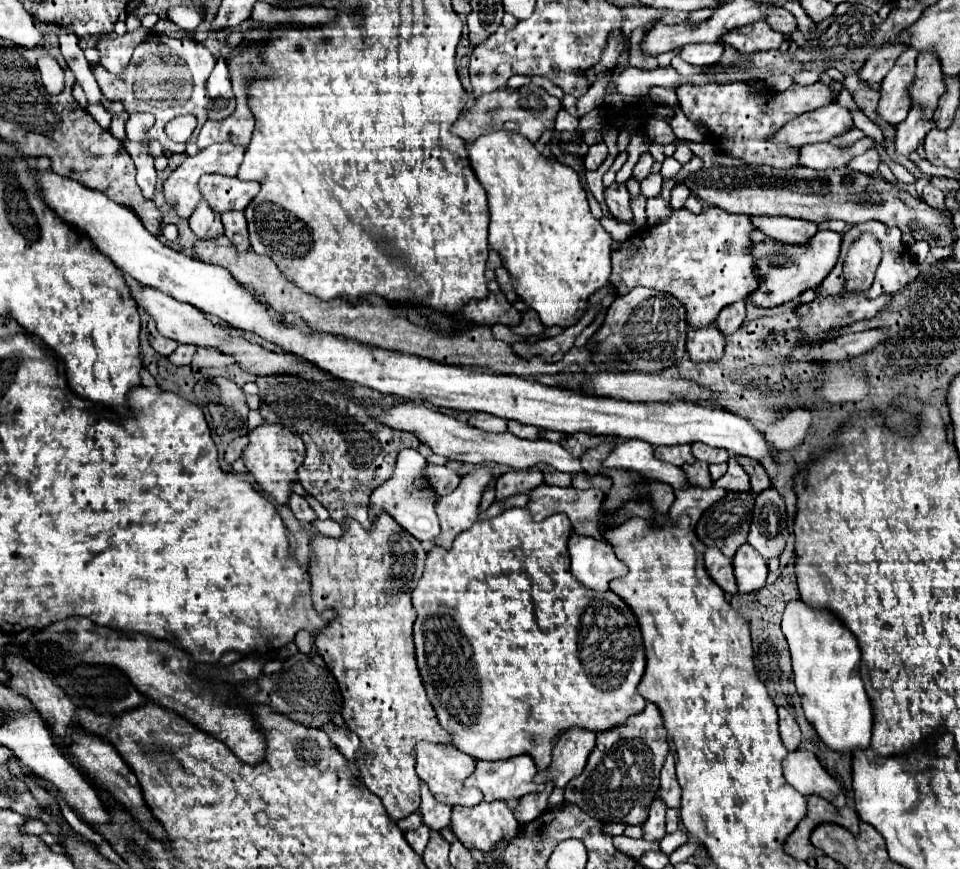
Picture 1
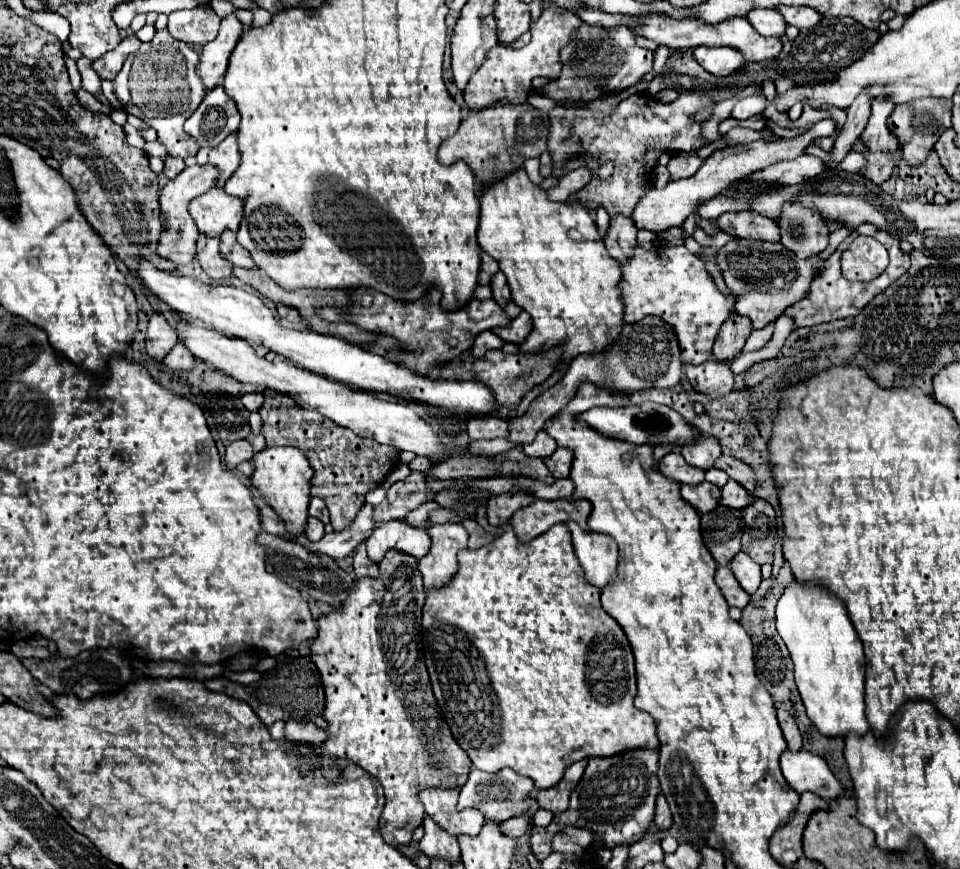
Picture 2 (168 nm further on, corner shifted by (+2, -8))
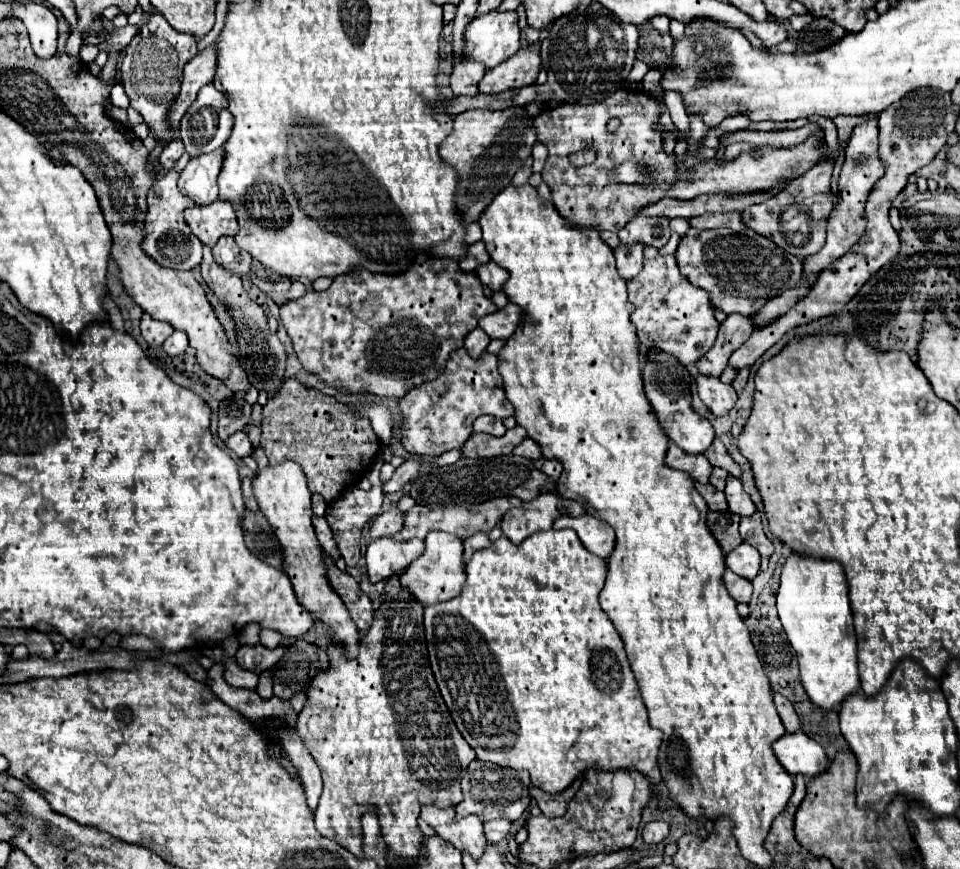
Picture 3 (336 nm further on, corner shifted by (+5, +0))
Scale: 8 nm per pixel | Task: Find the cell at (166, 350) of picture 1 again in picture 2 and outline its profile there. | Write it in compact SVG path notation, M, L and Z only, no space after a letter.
M152 314L148 328L146 328L146 352L154 360L164 360L164 356L174 348L178 342L178 336L174 334L174 328L166 322L162 314Z

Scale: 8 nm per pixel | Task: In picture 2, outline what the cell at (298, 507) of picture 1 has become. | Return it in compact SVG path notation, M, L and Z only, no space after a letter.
M308 518L304 536L310 538L310 540L314 540L314 542L318 542L318 540L324 536L324 524L322 524L318 518Z

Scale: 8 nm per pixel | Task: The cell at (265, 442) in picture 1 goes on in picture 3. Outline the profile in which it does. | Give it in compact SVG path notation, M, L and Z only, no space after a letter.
M283 460L281 464L267 464L257 472L253 478L253 494L259 502L261 512L269 520L275 536L279 538L283 546L283 554L287 558L287 570L297 600L313 614L313 618L323 620L329 628L327 634L333 634L335 640L349 646L351 654L355 654L355 642L359 642L359 628L347 614L347 608L343 602L339 602L339 596L327 586L327 578L323 578L323 550L317 542L317 536L311 526L311 492L307 488L307 478L299 462L295 460Z

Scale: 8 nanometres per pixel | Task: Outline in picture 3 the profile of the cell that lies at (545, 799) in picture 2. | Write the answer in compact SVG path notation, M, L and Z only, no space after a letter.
M577 778L569 788L565 788L559 794L547 794L547 792L535 788L535 786L529 788L529 794L531 794L531 798L535 798L537 806L541 808L541 812L545 816L563 816L565 810L567 810L569 800L575 796L575 792L579 790L579 786L581 786L581 778Z

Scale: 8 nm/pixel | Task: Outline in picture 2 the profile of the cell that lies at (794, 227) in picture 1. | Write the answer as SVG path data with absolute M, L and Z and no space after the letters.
M738 212L738 214L722 214L716 220L716 228L748 240L768 240L780 242L780 228L772 218L766 218L758 212Z

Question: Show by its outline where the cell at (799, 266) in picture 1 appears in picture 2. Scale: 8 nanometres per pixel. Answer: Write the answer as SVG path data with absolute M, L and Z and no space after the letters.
M734 238L724 248L720 248L716 262L730 290L732 290L732 266L734 266L734 294L736 294L734 314L748 316L754 328L764 328L774 318L784 314L784 310L790 304L804 298L810 290L814 276L822 266L818 256L812 256L808 260L796 260L796 256L788 250L774 248L774 252L772 250L764 252L758 250L758 244L754 240L740 240L740 238Z

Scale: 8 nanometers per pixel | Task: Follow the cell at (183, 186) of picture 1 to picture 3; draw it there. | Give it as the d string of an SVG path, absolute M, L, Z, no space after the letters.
M175 168L167 170L165 176L161 176L149 190L147 194L147 218L145 218L145 240L143 240L143 250L151 256L157 258L157 262L161 266L167 268L175 268L175 270L191 270L201 262L201 240L195 238L195 234L191 234L191 228L187 226L185 218L183 218L183 210L193 206L195 202L191 198L187 198L185 194L181 194L179 186L179 172Z

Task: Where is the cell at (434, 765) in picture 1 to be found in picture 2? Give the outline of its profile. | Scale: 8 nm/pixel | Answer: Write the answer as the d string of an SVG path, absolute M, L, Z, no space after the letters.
M442 788L424 790L420 798L424 804L426 816L430 816L448 834L456 838L462 834L466 836L480 834L484 826L484 816L474 808L458 810L456 808L458 790L442 790Z

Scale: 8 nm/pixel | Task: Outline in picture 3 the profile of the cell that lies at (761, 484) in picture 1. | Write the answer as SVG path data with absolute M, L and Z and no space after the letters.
M715 440L713 442L713 446L705 452L705 456L707 456L707 460L711 462L711 466L721 466L721 468L725 468L731 476L735 476L735 478L741 478L741 468L739 468L739 464L729 456L729 452L725 450L725 446L719 442L719 440Z

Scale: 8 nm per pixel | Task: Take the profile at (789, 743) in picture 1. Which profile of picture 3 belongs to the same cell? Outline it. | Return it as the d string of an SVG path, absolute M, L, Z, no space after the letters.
M775 694L775 706L777 706L777 712L779 712L779 718L785 726L787 732L797 732L801 726L799 726L799 716L795 714L793 710L793 704L781 696L781 694Z

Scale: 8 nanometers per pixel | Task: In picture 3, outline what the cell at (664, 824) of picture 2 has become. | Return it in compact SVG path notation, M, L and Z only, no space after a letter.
M653 820L643 828L641 834L647 844L659 844L669 834L669 824L665 820Z

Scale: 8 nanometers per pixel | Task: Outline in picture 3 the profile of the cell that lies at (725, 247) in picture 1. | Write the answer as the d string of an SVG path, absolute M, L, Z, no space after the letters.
M673 254L645 260L643 270L635 278L627 280L627 288L629 300L635 306L631 322L635 324L641 342L651 342L651 346L675 356L683 366L697 364L699 358L711 350L717 338L719 322L713 316L709 292L683 278Z

